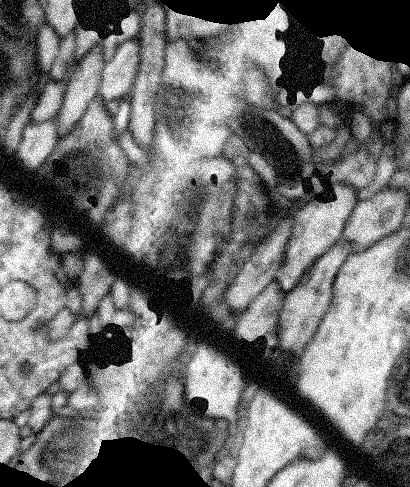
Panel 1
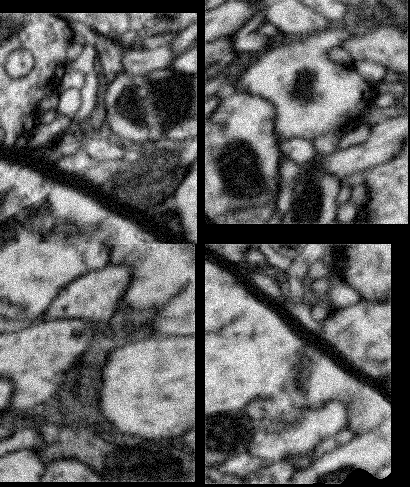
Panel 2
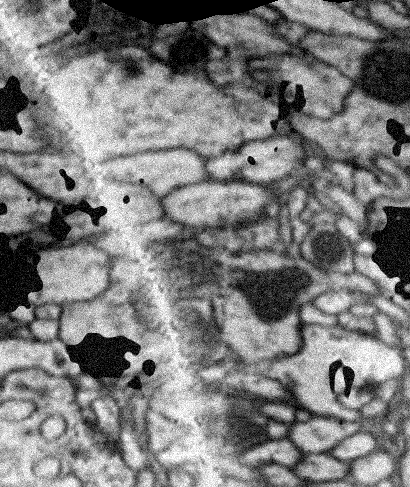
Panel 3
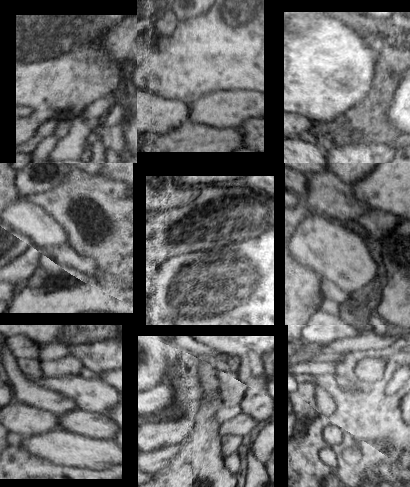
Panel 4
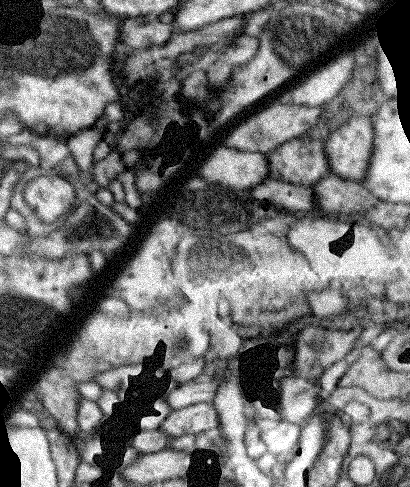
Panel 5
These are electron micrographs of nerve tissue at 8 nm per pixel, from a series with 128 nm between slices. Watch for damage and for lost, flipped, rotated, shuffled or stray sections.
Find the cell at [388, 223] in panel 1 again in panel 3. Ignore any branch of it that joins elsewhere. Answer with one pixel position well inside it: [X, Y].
[263, 162]

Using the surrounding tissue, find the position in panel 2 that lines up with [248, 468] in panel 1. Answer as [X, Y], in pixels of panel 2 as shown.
[9, 347]

